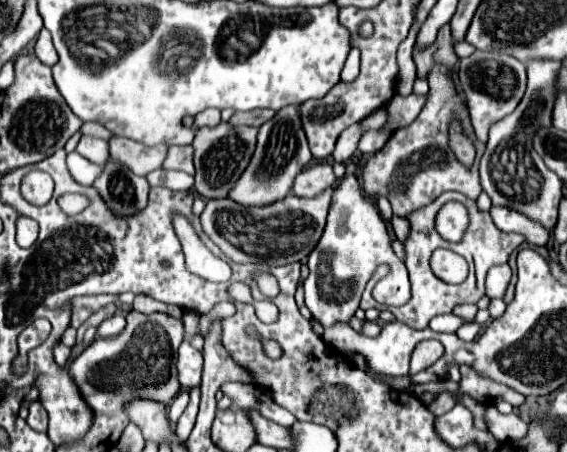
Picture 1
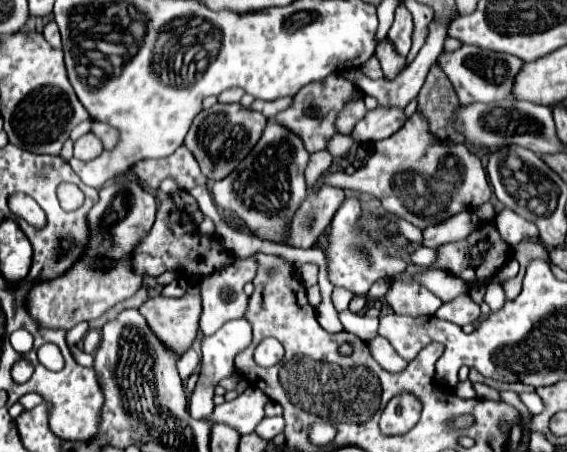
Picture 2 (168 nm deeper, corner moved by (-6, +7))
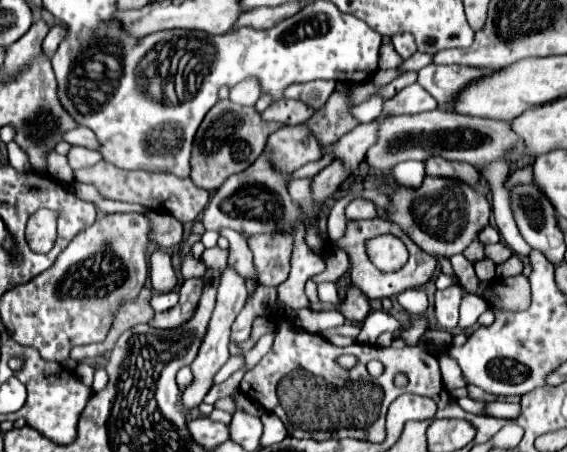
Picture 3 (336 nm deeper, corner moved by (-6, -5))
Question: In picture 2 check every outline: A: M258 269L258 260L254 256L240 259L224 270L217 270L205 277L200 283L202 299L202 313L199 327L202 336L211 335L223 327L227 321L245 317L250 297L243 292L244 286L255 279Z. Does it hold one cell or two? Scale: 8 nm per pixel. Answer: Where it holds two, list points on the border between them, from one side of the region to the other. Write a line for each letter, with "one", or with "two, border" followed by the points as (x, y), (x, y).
A: one

